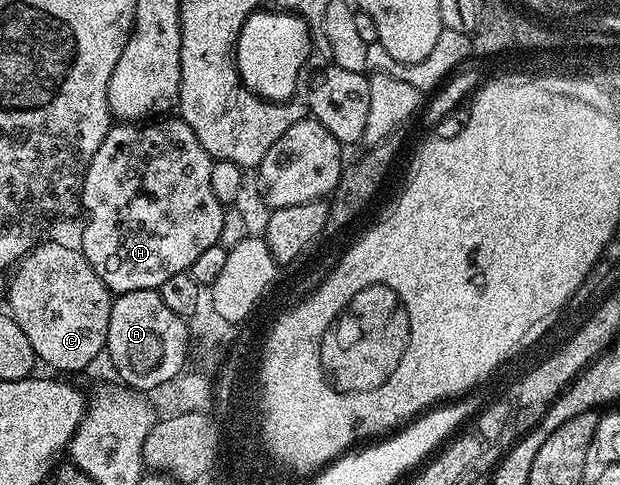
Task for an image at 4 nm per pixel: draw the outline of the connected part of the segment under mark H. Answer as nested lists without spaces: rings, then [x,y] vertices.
[[[156,118],[151,122],[116,122],[108,129],[102,146],[90,158],[90,166],[84,172],[84,187],[80,190],[80,202],[82,205],[82,217],[84,216],[84,229],[80,232],[78,247],[89,260],[90,266],[98,274],[98,278],[108,287],[112,294],[121,292],[133,292],[134,290],[146,290],[147,288],[160,289],[166,278],[174,278],[174,274],[188,272],[192,263],[198,259],[198,254],[210,250],[210,246],[220,243],[220,234],[224,217],[226,215],[225,205],[214,198],[214,190],[210,187],[210,170],[212,169],[212,157],[194,138],[194,130],[185,120],[179,118]]]

